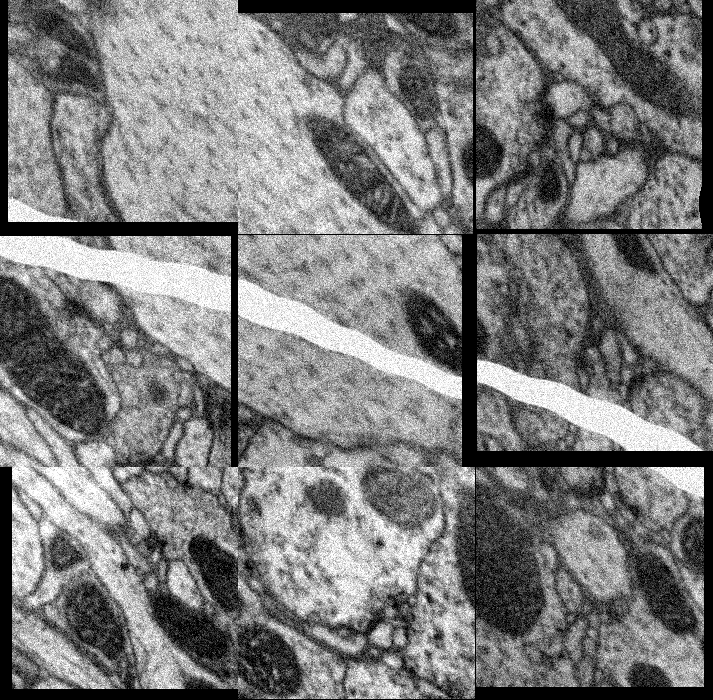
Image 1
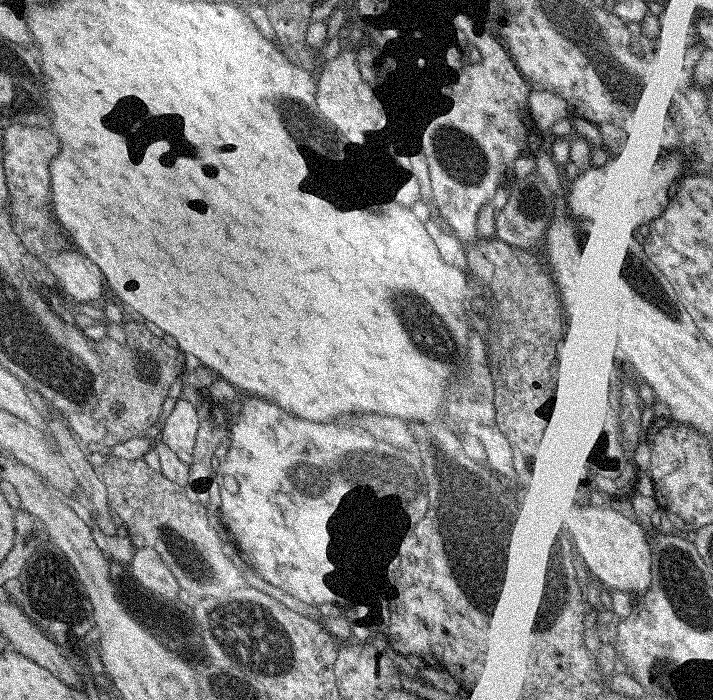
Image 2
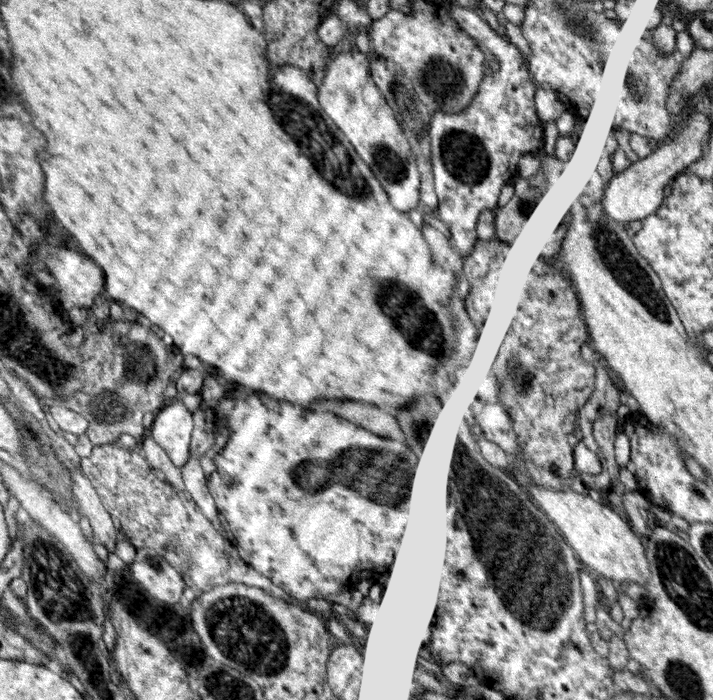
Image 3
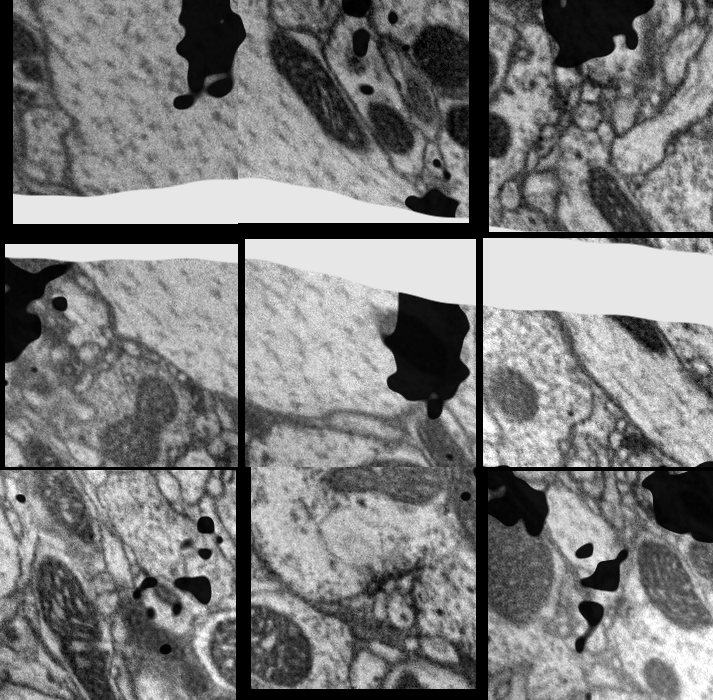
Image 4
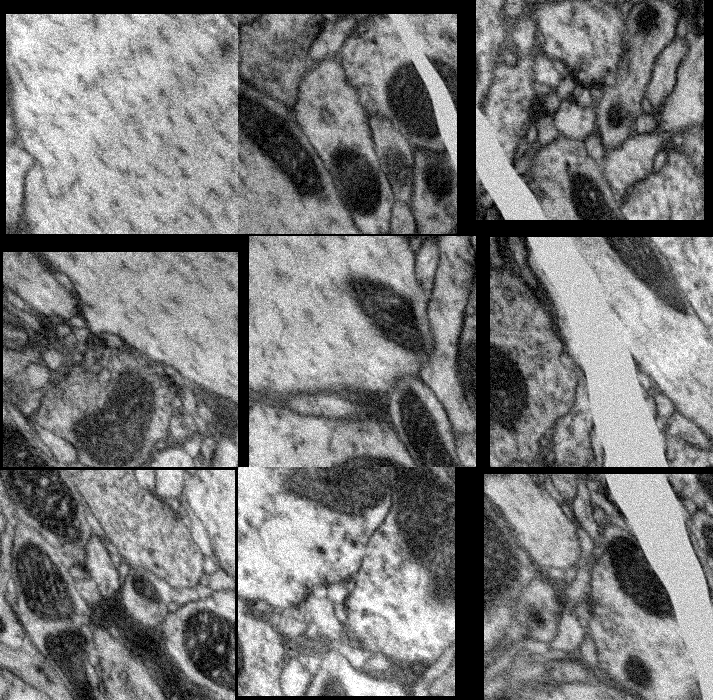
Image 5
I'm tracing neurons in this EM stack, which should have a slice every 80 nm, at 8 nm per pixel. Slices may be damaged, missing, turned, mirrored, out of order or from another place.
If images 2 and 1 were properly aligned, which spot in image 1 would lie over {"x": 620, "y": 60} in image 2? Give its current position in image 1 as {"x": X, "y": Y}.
{"x": 627, "y": 40}

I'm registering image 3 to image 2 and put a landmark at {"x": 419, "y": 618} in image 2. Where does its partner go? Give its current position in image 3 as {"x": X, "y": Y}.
{"x": 466, "y": 635}

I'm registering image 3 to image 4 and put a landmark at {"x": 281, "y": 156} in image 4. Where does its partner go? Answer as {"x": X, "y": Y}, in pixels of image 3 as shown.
{"x": 269, "y": 198}

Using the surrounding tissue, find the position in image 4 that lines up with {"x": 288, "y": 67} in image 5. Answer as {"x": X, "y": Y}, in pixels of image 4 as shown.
{"x": 312, "y": 2}

